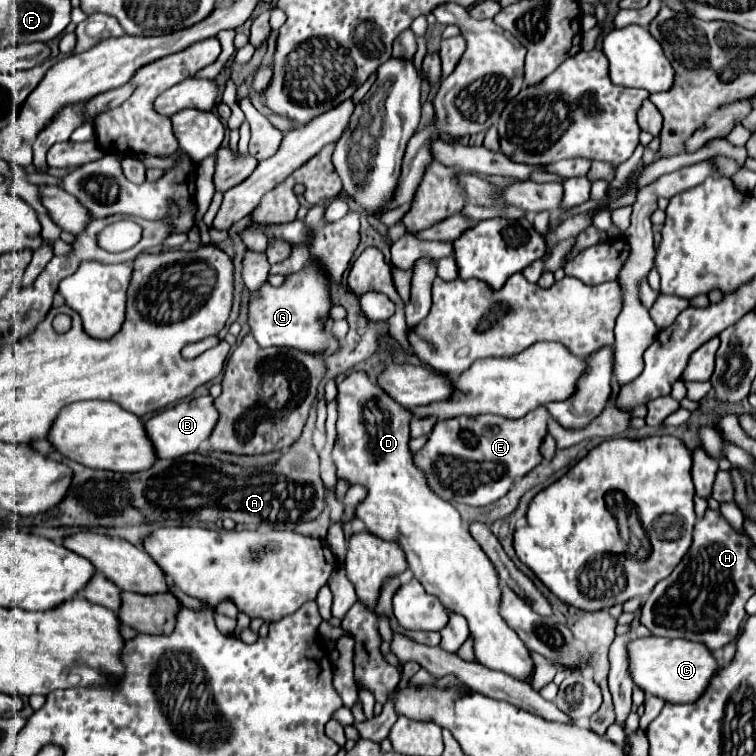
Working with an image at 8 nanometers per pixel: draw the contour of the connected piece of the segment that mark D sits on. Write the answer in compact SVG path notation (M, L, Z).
M363 369L349 373L337 385L337 389L339 389L337 395L339 419L337 419L337 441L333 449L337 479L345 479L349 487L363 485L367 489L367 497L355 507L355 519L361 519L365 527L371 533L379 535L381 539L399 539L399 545L407 555L407 563L415 573L415 579L419 579L419 583L427 589L427 593L437 595L447 611L455 611L467 619L469 631L475 639L475 657L481 665L525 681L533 669L533 661L523 641L519 641L517 633L511 627L507 627L505 621L499 617L501 587L499 587L499 577L495 575L495 567L483 553L481 545L471 537L469 529L463 527L457 509L451 503L443 501L429 487L425 473L413 461L413 451L409 449L409 439L411 439L409 423L413 413L403 405L399 405L397 401L393 401L391 397L387 397L387 393L377 385L377 379Z

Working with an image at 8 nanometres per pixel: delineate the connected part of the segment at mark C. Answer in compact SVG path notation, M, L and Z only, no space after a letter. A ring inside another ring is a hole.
M645 637L633 639L629 645L631 657L631 675L635 685L639 685L645 693L657 695L667 703L691 703L697 701L719 673L721 665L713 657L713 653L695 641L667 641L663 637Z

